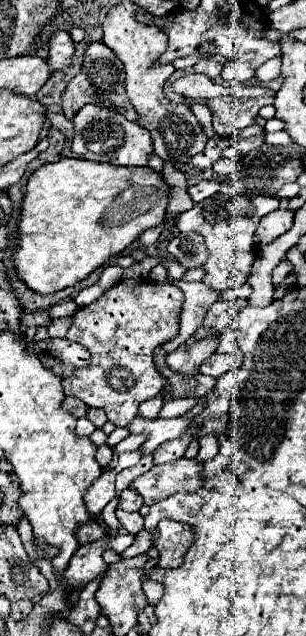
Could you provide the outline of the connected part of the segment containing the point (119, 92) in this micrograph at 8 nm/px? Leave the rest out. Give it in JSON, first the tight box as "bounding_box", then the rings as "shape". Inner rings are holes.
{"bounding_box":[62,43,136,121],"shape":[[[90,43],[84,51],[84,67],[80,71],[80,75],[76,75],[68,87],[66,93],[62,95],[62,107],[64,107],[64,115],[68,119],[72,119],[76,115],[76,111],[80,111],[84,105],[102,105],[106,109],[116,109],[120,111],[124,117],[128,117],[128,121],[136,121],[136,109],[132,107],[126,89],[124,89],[124,65],[122,61],[118,61],[118,57],[114,55],[112,49],[108,49],[104,43]]]}

